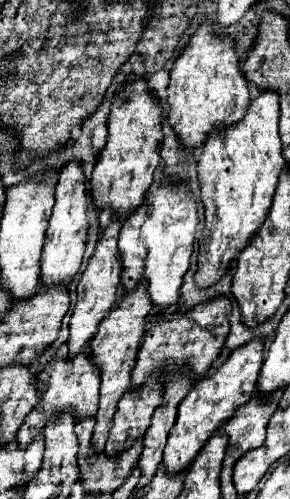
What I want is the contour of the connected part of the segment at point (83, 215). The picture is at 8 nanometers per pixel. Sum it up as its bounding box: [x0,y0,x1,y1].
[40,160,88,284]

